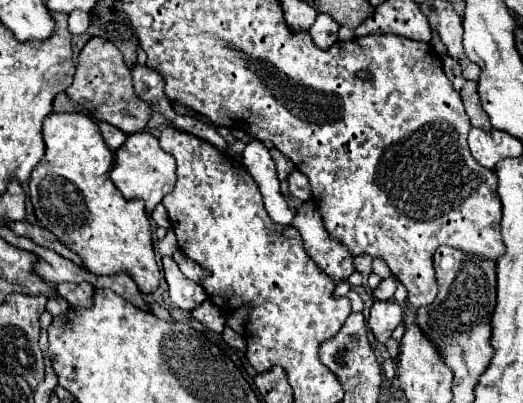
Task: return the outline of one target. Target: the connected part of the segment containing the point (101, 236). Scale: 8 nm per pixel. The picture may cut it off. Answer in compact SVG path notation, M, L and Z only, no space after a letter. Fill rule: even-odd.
M51 113L43 123L43 139L47 147L45 155L29 179L29 193L37 221L67 249L77 253L87 271L95 275L115 275L117 271L123 271L137 283L141 293L153 293L159 287L159 271L153 251L151 223L141 199L125 199L111 183L109 171L113 167L113 151L105 145L99 125L83 113Z

